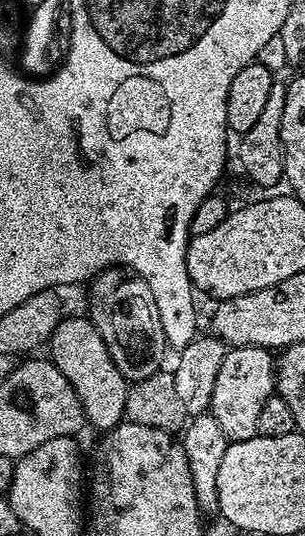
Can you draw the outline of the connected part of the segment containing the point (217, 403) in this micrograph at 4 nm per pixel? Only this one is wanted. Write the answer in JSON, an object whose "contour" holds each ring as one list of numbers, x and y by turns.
{"contour":[[240,345,228,348,221,363,221,371,213,383,209,415,217,423,228,442,244,441,257,434,257,418,265,399,276,392,273,357,258,345]]}

